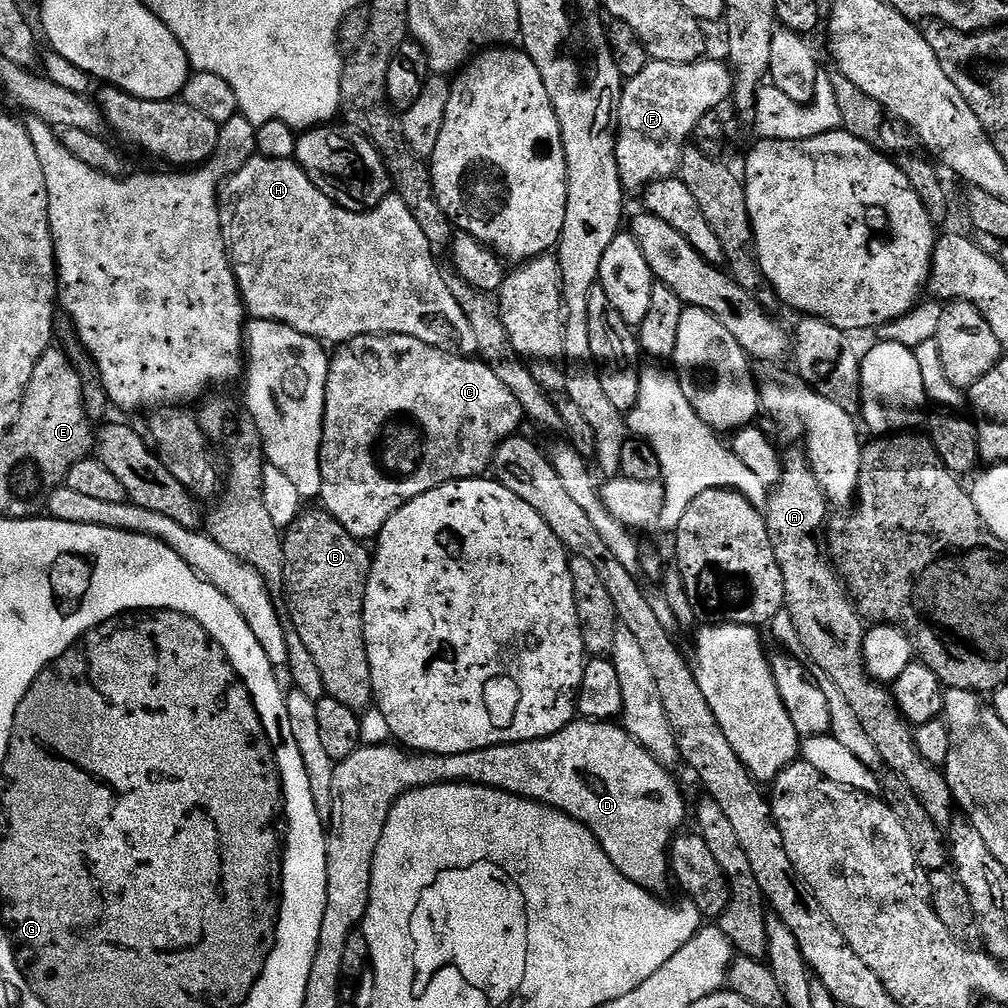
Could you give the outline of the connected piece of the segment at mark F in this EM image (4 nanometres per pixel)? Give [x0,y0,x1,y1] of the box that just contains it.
[614,58,734,193]

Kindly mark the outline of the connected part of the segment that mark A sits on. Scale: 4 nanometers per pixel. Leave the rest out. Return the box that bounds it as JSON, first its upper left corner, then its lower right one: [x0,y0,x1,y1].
[766,455,954,826]

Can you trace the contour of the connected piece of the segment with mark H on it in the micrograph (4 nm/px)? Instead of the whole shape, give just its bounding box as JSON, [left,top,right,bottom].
[220,155,476,357]

